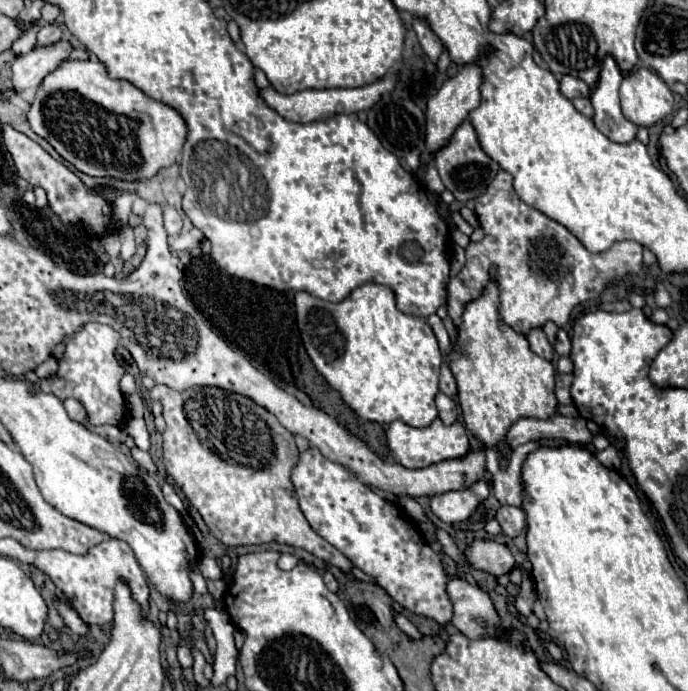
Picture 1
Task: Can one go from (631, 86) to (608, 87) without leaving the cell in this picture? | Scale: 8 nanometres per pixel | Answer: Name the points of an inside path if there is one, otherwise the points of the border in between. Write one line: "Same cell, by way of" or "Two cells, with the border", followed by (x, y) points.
Two cells, with the border (624, 75), (619, 88), (620, 105), (626, 119), (637, 125), (637, 128)

